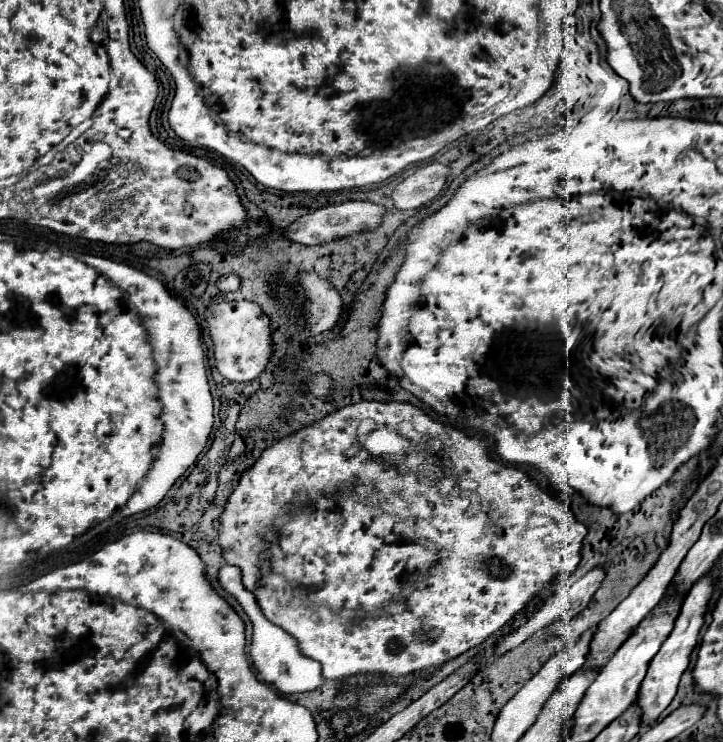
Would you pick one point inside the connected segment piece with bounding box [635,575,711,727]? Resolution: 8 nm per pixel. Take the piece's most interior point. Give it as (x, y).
(660, 684)

